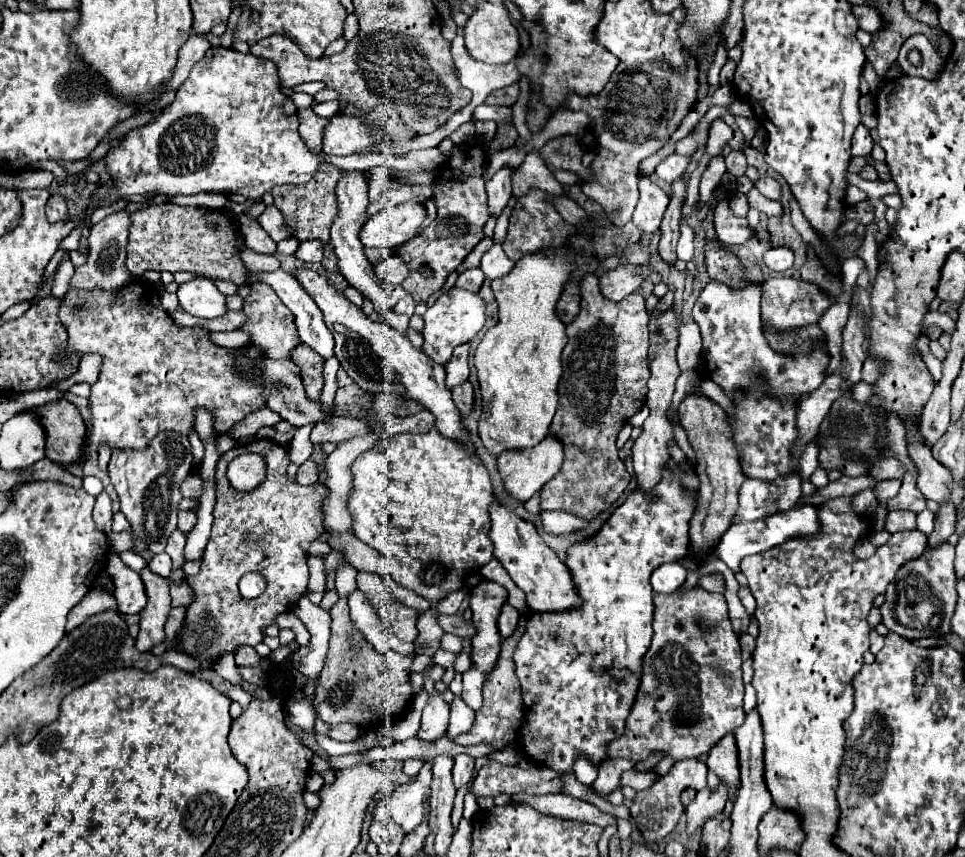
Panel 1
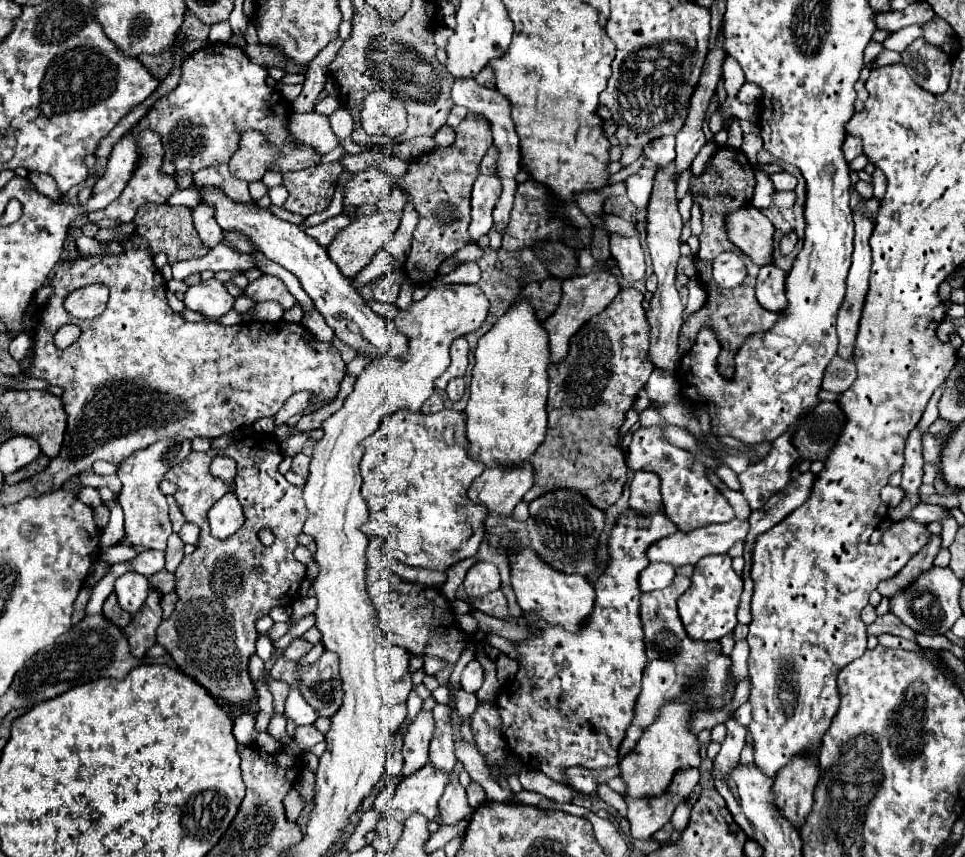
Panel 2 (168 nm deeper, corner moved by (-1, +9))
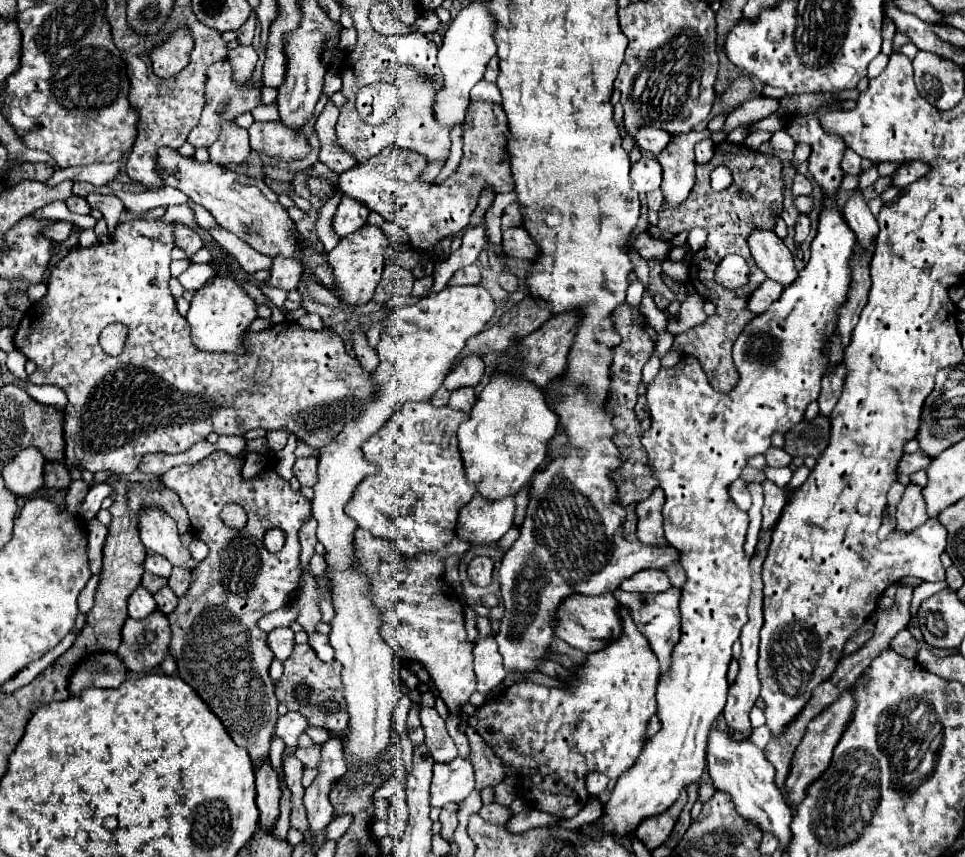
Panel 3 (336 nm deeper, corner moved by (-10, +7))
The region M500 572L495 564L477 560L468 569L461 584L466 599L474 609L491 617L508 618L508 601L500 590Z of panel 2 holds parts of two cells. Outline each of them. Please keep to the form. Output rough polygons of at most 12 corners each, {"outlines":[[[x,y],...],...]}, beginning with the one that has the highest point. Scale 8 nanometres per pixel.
{"outlines":[[[477,560],[461,584],[467,600],[500,590],[495,564]],[[491,591],[471,606],[491,617],[508,618],[508,601]]]}

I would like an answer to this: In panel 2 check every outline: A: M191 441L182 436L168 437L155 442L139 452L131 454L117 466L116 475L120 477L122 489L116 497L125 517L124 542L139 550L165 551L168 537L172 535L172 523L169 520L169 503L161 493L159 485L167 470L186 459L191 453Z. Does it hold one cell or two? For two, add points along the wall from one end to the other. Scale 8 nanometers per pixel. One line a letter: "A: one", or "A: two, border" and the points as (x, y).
A: one

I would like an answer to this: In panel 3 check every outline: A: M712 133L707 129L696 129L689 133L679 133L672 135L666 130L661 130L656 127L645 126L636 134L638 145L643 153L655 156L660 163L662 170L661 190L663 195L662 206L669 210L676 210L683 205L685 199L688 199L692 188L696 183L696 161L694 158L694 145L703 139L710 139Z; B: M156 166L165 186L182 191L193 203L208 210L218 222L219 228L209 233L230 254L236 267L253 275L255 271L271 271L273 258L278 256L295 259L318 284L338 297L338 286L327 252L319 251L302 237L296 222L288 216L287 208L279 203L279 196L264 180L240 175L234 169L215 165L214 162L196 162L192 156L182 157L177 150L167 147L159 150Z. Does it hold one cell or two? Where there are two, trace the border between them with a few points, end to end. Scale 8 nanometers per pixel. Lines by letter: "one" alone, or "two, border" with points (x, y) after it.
A: two, border (672, 135), (669, 143), (655, 156)
B: two, border (219, 226), (221, 225), (230, 232), (233, 232), (255, 250), (272, 258)

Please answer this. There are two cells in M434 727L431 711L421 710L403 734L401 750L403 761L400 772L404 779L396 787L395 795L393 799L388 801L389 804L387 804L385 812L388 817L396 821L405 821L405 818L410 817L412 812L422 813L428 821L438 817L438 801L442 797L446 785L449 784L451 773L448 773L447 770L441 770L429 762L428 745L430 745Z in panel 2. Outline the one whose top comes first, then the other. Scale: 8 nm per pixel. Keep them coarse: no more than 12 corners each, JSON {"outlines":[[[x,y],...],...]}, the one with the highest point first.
{"outlines":[[[421,710],[403,734],[404,778],[429,762],[432,713]],[[430,762],[404,778],[385,814],[438,817],[451,773]]]}

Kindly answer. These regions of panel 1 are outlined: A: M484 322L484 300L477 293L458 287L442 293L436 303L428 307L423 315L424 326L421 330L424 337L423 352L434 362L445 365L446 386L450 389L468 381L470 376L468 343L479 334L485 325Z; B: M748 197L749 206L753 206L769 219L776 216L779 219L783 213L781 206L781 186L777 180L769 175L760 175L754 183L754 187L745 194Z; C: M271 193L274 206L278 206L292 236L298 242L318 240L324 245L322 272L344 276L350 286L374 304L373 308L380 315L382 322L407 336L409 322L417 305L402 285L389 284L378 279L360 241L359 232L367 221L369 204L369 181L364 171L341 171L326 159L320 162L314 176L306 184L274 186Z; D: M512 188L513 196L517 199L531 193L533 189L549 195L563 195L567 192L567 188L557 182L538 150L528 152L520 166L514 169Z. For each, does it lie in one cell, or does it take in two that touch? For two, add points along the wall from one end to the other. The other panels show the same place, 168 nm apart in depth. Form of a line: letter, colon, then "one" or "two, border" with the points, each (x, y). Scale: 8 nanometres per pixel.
A: two, border (467, 343), (458, 345), (452, 351), (445, 365)
B: two, border (754, 187), (767, 197), (778, 200)
C: two, border (341, 171), (334, 189), (337, 216), (329, 229), (329, 238), (341, 273)
D: one

